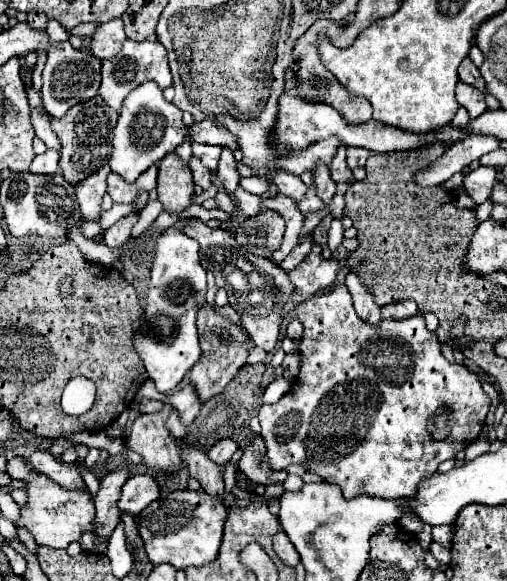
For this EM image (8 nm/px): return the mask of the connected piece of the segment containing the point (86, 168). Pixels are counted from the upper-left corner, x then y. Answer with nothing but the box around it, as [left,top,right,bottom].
[50,96,118,184]

